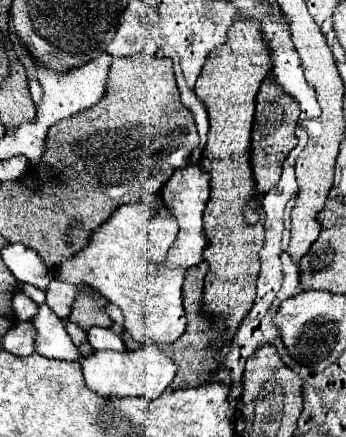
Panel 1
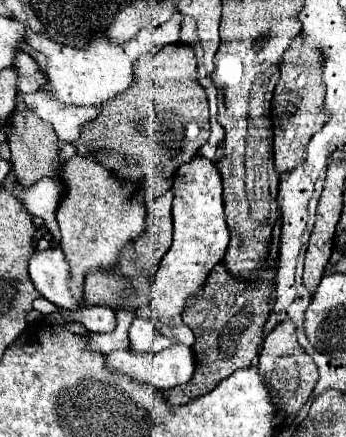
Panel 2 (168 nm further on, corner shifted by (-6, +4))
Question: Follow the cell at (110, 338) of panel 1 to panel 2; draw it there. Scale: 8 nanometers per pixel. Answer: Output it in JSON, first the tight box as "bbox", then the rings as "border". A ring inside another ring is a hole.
{"bbox":[73,306,115,332],"border":[[[85,306],[73,310],[73,322],[81,322],[91,332],[113,332],[115,330],[115,310],[109,306]]]}

